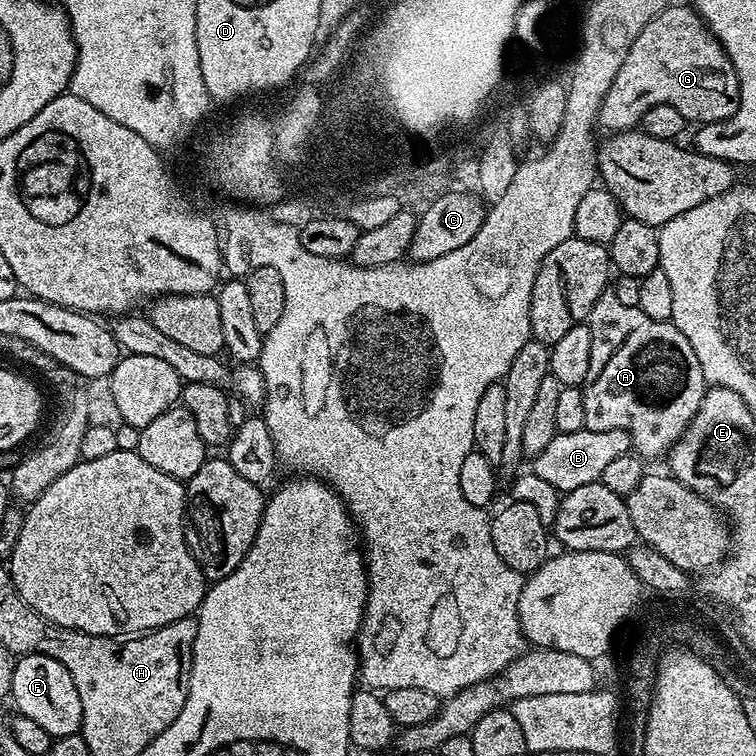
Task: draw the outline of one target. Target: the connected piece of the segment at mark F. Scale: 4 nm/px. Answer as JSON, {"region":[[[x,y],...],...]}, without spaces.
{"region":[[[31,652],[29,656],[21,656],[14,666],[14,682],[12,683],[11,703],[16,703],[19,715],[32,719],[46,734],[52,737],[69,736],[80,731],[82,722],[82,698],[74,687],[74,678],[70,678],[70,670],[62,666],[54,658],[46,658],[46,654]]]}

